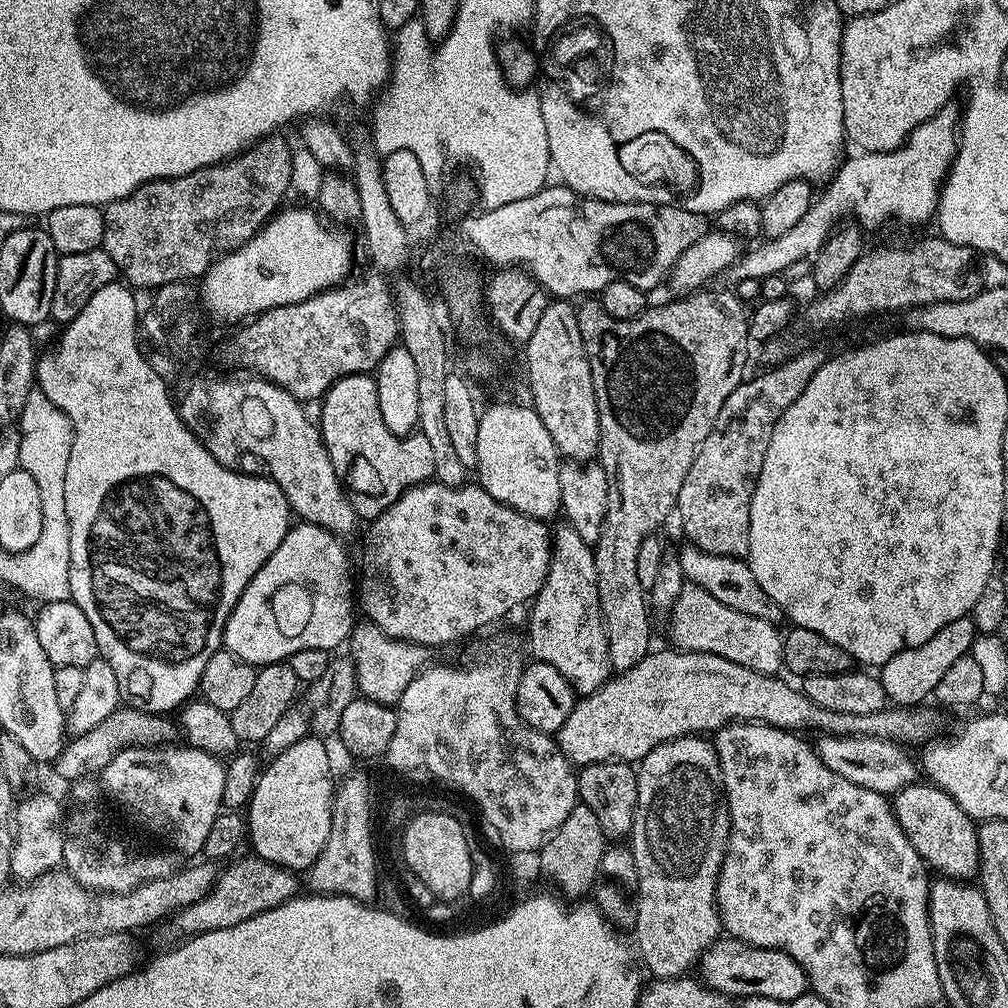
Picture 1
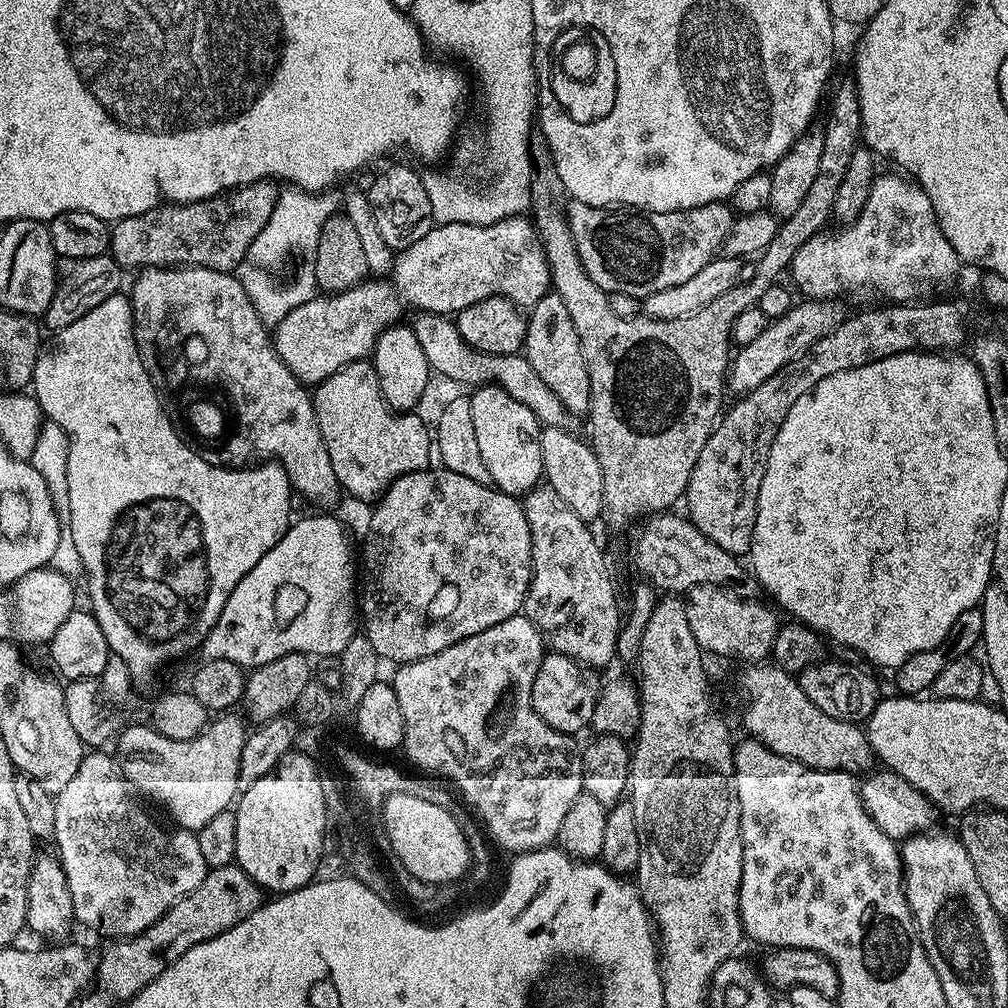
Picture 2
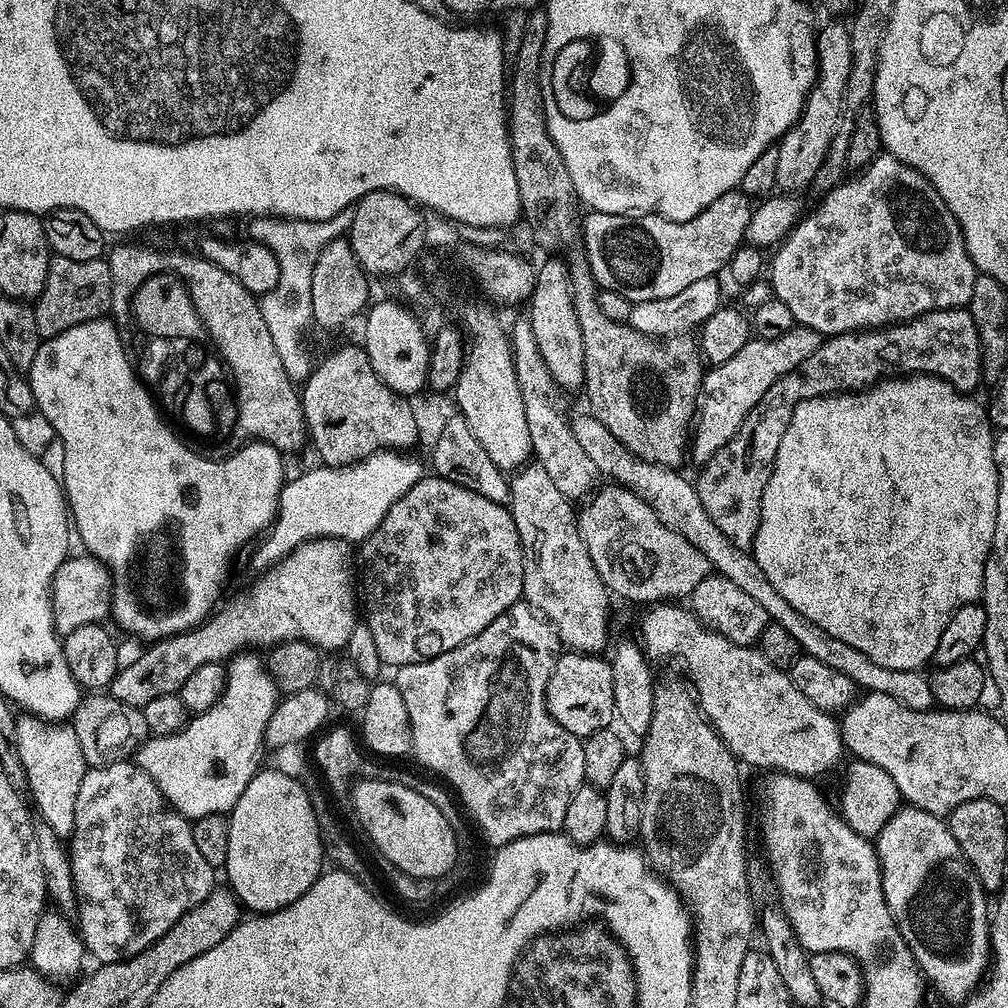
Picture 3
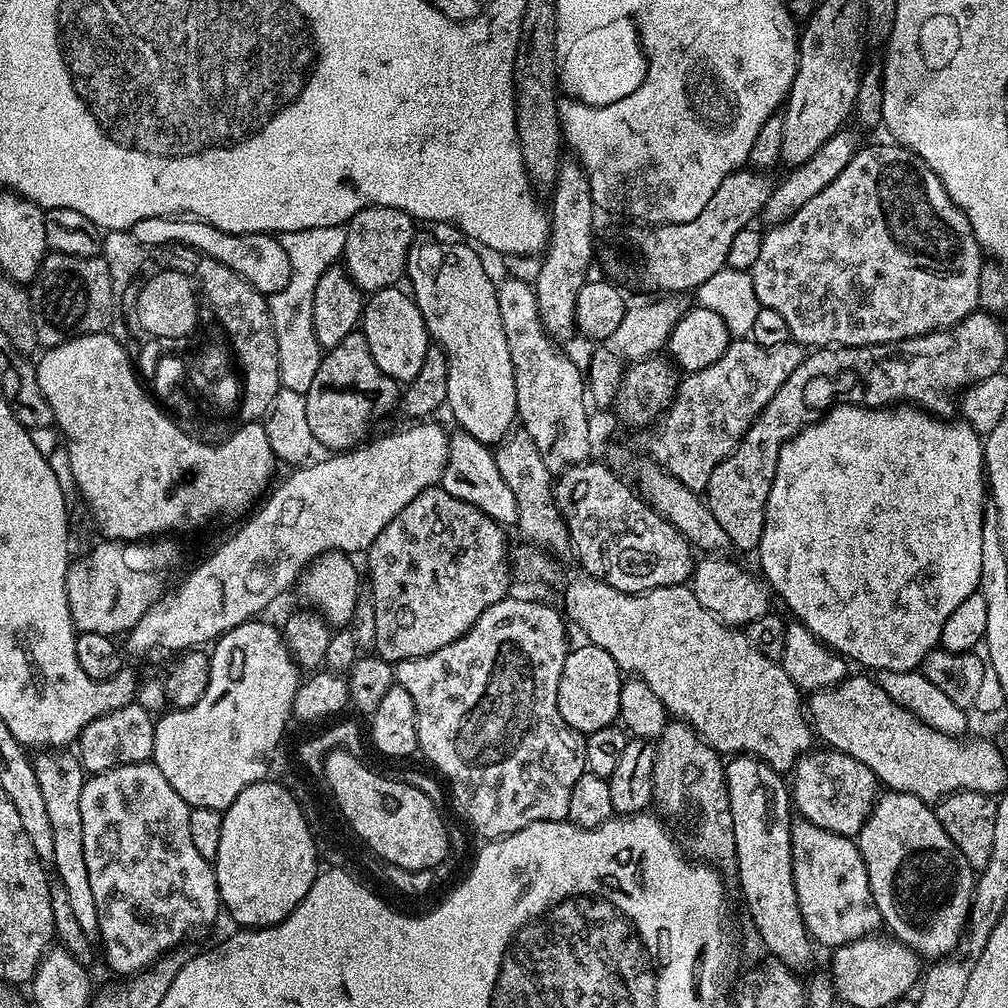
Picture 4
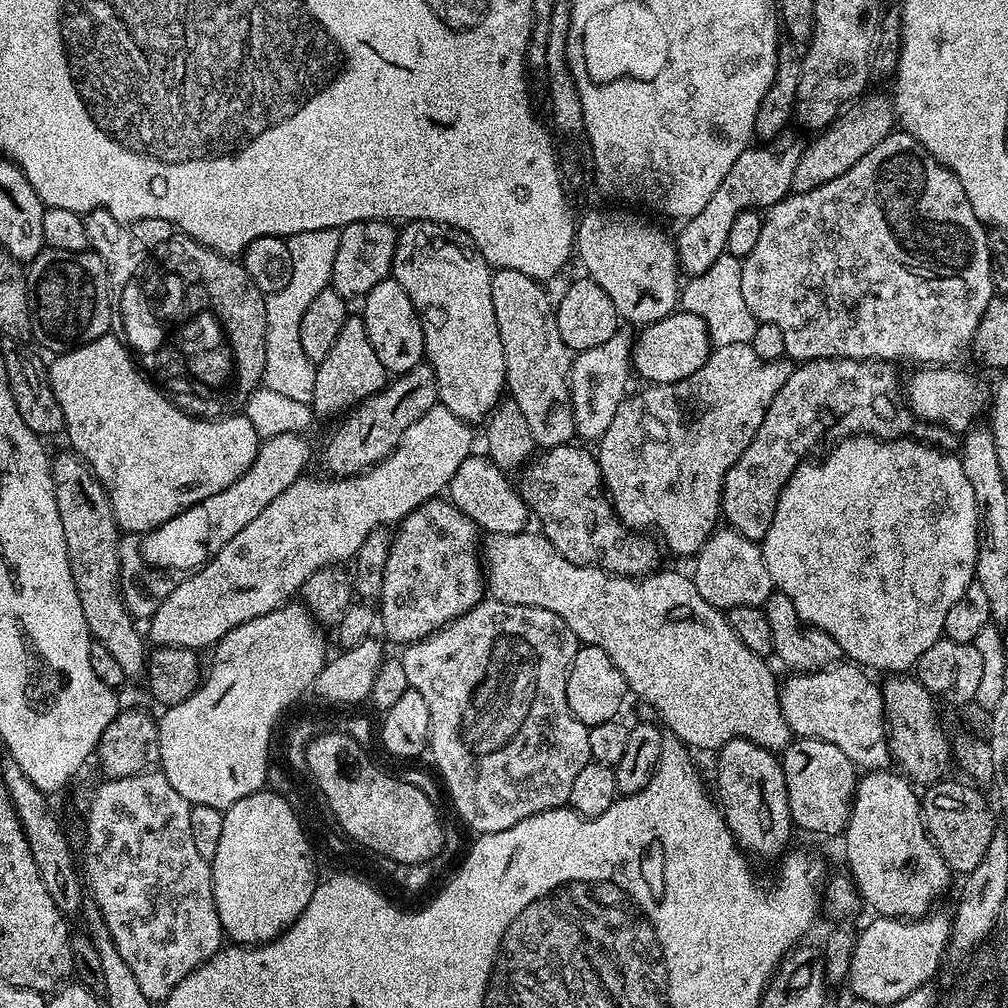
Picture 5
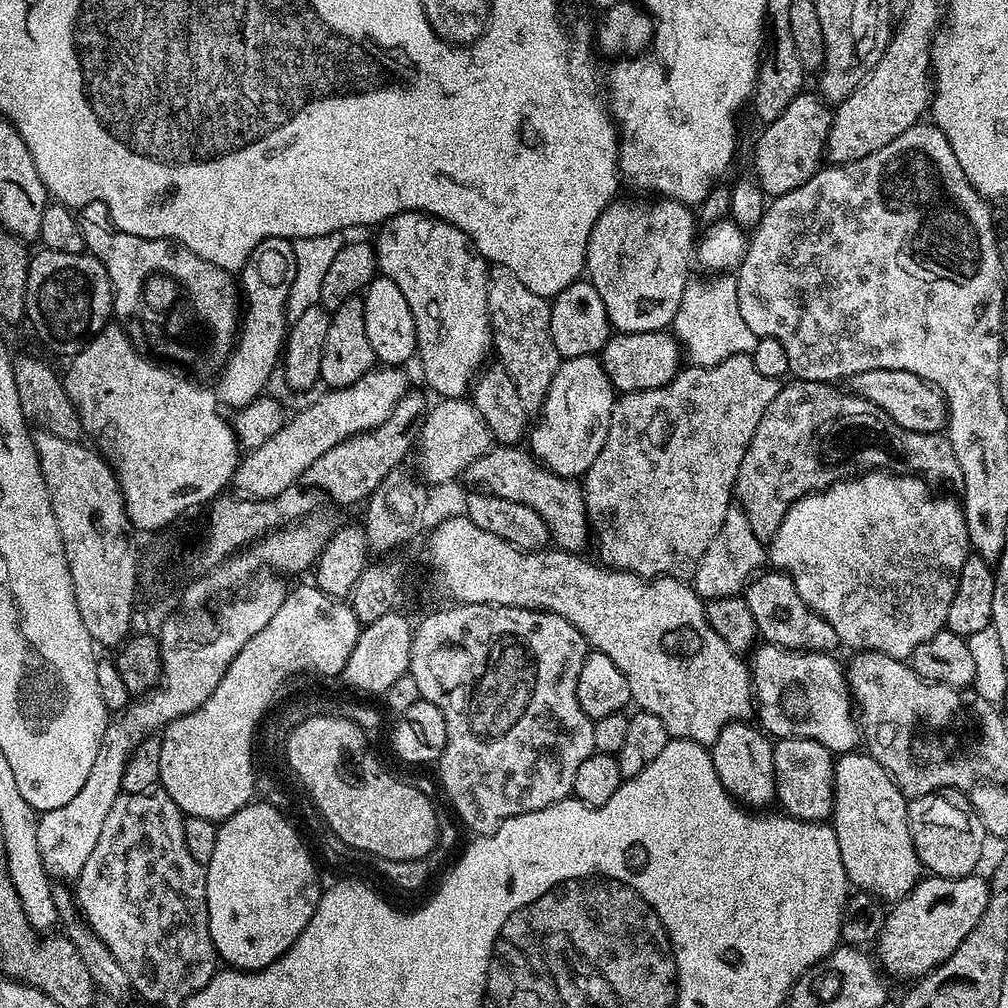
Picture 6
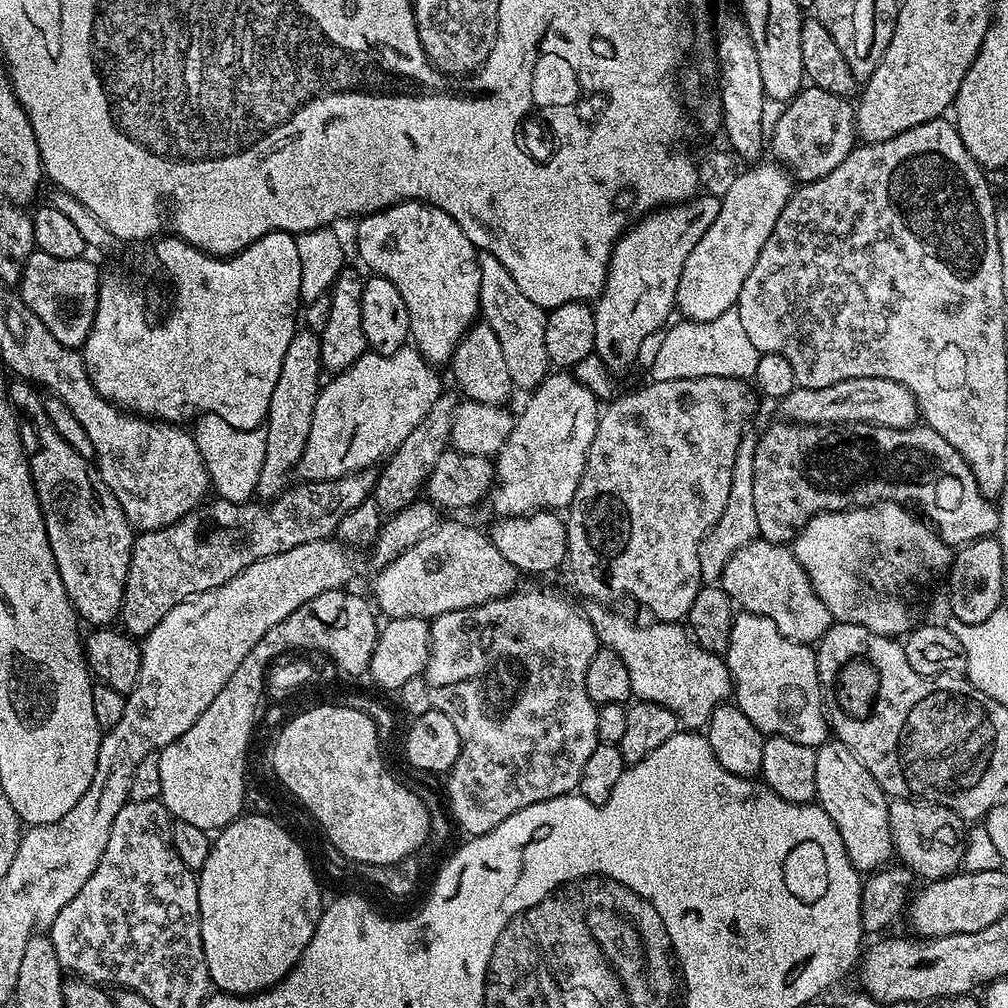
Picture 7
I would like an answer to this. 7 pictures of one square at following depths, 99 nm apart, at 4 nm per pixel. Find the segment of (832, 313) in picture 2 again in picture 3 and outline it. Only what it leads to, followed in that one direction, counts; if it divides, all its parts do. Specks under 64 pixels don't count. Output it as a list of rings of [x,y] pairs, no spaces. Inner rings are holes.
[[[797,326],[782,334],[782,338],[750,339],[742,350],[738,350],[738,354],[734,354],[734,358],[709,367],[704,373],[704,383],[700,385],[698,411],[690,436],[690,460],[696,466],[703,466],[712,458],[734,436],[738,426],[742,426],[746,414],[758,406],[762,394],[766,394],[766,390],[770,390],[778,378],[802,366],[802,362],[814,354],[817,343],[818,333]]]

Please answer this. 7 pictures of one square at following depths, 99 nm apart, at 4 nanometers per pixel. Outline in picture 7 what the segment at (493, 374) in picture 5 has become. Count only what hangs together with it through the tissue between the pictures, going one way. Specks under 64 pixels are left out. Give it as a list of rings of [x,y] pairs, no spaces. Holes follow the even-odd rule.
[[[404,200],[401,204],[393,204],[391,208],[384,208],[380,212],[371,212],[368,216],[359,217],[359,219],[355,221],[355,224],[356,252],[360,255],[361,262],[369,268],[367,271],[371,273],[371,275],[381,276],[390,282],[394,282],[398,294],[402,294],[402,302],[406,302],[406,314],[410,318],[408,335],[416,351],[419,352],[423,360],[428,361],[429,365],[447,365],[452,359],[458,342],[478,320],[478,313],[480,311],[480,267],[476,261],[478,249],[472,245],[470,238],[466,238],[466,234],[462,234],[458,222],[454,222],[454,218],[450,218],[450,214],[446,214],[441,208],[436,208],[433,204],[425,204],[418,200]]]

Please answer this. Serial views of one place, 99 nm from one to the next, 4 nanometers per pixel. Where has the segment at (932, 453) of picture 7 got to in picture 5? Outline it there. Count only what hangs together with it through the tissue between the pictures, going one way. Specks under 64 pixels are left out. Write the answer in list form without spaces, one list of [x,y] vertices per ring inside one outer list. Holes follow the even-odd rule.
[[[824,358],[823,360],[806,360],[793,367],[790,378],[786,378],[786,386],[774,394],[766,414],[762,418],[762,426],[754,434],[750,446],[730,466],[724,475],[724,485],[720,495],[720,510],[727,527],[738,534],[757,542],[763,541],[770,530],[770,522],[774,518],[776,503],[780,491],[792,476],[792,471],[802,463],[804,456],[828,431],[833,428],[837,437],[847,438],[853,434],[871,434],[877,438],[889,435],[888,428],[896,424],[896,415],[902,408],[902,384],[896,381],[895,363],[886,360],[843,360],[842,358]]]

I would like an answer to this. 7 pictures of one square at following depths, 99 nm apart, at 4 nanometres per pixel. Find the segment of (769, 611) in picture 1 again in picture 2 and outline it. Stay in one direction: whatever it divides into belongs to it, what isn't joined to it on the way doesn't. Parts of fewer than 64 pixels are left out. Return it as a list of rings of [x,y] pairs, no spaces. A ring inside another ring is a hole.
[[[657,514],[649,516],[639,525],[640,533],[636,536],[636,541],[632,544],[632,560],[636,563],[636,568],[641,572],[643,579],[652,584],[657,590],[664,594],[686,594],[694,586],[709,584],[715,588],[722,588],[732,593],[734,596],[741,596],[743,600],[757,599],[758,583],[755,575],[747,567],[744,568],[737,557],[731,556],[722,546],[715,542],[710,542],[702,530],[698,530],[692,521],[683,515],[672,516],[673,514]]]

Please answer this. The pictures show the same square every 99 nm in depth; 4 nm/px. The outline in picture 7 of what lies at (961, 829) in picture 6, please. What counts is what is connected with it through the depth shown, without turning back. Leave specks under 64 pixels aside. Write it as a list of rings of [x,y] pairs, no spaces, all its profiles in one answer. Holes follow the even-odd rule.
[[[889,799],[892,847],[899,863],[909,869],[913,877],[921,881],[945,880],[961,867],[964,858],[965,837],[960,836],[962,821],[957,812],[941,804],[918,806],[914,800]]]

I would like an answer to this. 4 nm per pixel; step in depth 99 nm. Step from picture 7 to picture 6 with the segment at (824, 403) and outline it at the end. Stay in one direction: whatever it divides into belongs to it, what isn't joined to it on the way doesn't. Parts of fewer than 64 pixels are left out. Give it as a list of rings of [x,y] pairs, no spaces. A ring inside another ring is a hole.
[[[866,370],[851,377],[850,388],[857,396],[874,402],[874,406],[882,409],[895,422],[897,429],[936,432],[947,425],[948,406],[944,402],[943,392],[918,378],[918,374],[910,374],[906,370]]]

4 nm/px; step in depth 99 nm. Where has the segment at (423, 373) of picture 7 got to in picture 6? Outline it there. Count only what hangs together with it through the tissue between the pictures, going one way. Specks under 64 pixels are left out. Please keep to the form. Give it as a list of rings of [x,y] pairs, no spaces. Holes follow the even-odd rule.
[[[400,366],[373,370],[350,386],[325,391],[325,396],[317,395],[313,404],[299,409],[295,413],[297,416],[285,422],[278,434],[266,438],[262,446],[251,449],[241,459],[232,475],[231,487],[253,500],[265,500],[282,494],[282,490],[289,488],[302,473],[314,466],[314,462],[318,462],[318,458],[322,458],[326,450],[338,446],[338,442],[348,439],[349,436],[374,430],[382,426],[386,418],[390,418],[394,406],[410,391],[408,376],[404,371]]]

